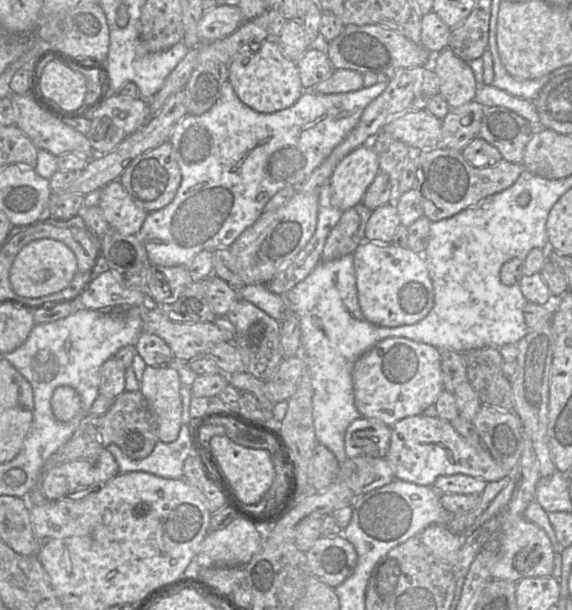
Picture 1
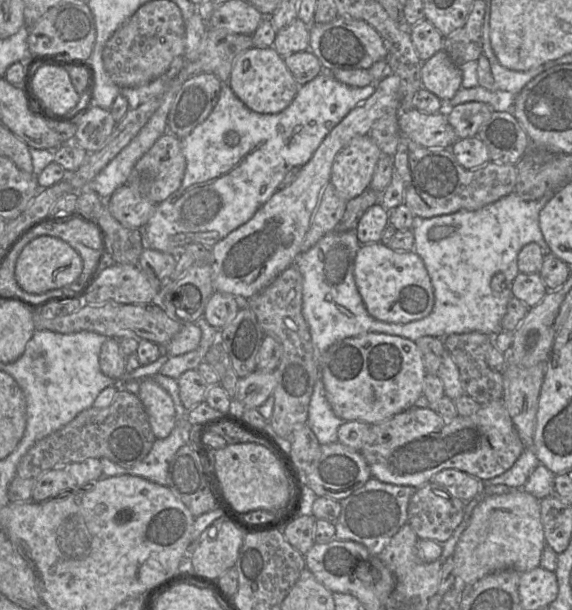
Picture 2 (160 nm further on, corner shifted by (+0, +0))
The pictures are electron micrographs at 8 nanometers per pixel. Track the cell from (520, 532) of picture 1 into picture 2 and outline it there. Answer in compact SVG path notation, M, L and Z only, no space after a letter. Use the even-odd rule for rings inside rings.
M523 488L483 498L473 509L469 524L451 555L456 581L471 584L496 571L513 569L524 573L540 566L546 542L539 501Z

